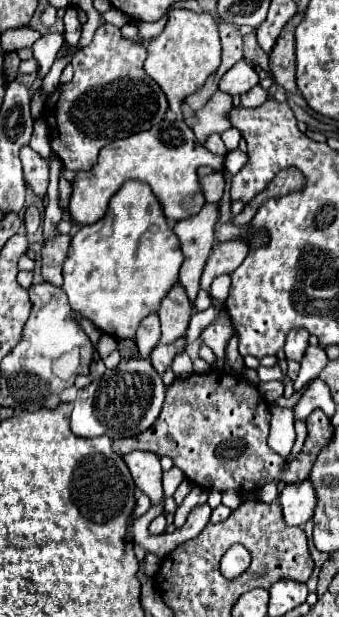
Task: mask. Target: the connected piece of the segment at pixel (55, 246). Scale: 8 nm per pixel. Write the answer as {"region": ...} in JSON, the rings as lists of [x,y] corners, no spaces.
{"region":[[[59,235],[55,239],[49,239],[43,243],[43,269],[41,275],[47,283],[61,287],[61,265],[67,257],[67,249],[69,249],[71,237],[69,235]]]}

